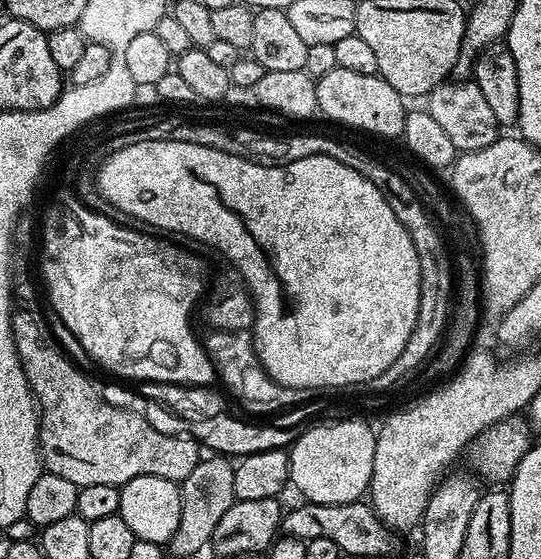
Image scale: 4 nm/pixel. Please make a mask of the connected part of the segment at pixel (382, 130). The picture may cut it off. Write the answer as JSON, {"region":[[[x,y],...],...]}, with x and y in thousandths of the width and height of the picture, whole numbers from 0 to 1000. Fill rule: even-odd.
{"region":[[[617,120],[614,131],[599,131],[588,150],[588,199],[625,220],[649,220],[662,234],[693,234],[713,249],[738,247],[747,231],[752,186],[743,184],[736,165],[723,163],[721,154],[708,148],[704,134],[660,134],[645,123]]]}

